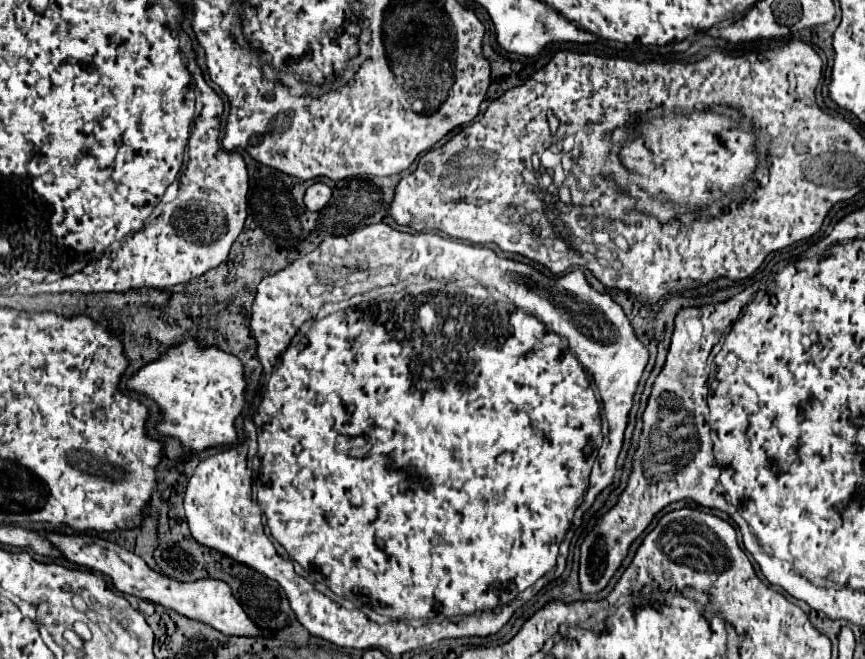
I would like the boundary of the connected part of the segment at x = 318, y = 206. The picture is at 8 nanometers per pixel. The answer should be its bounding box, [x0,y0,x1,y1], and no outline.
[304,182,332,212]

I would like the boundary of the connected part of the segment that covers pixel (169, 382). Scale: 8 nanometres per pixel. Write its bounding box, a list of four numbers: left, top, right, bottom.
[128,336,246,454]

